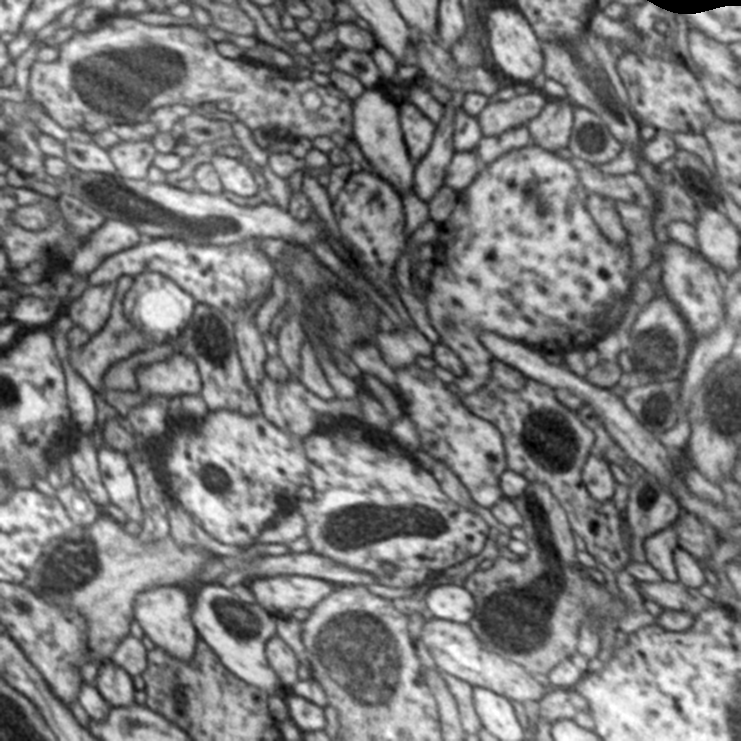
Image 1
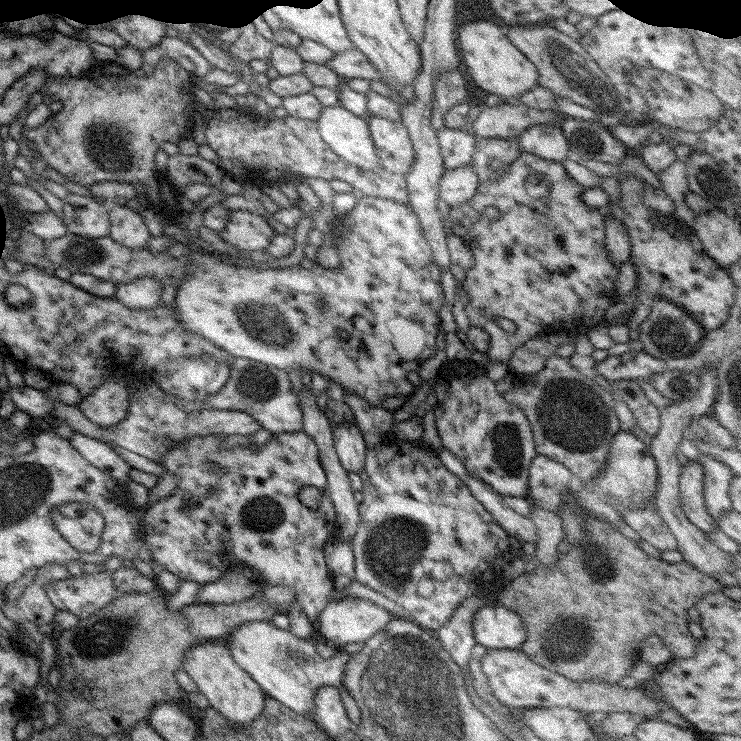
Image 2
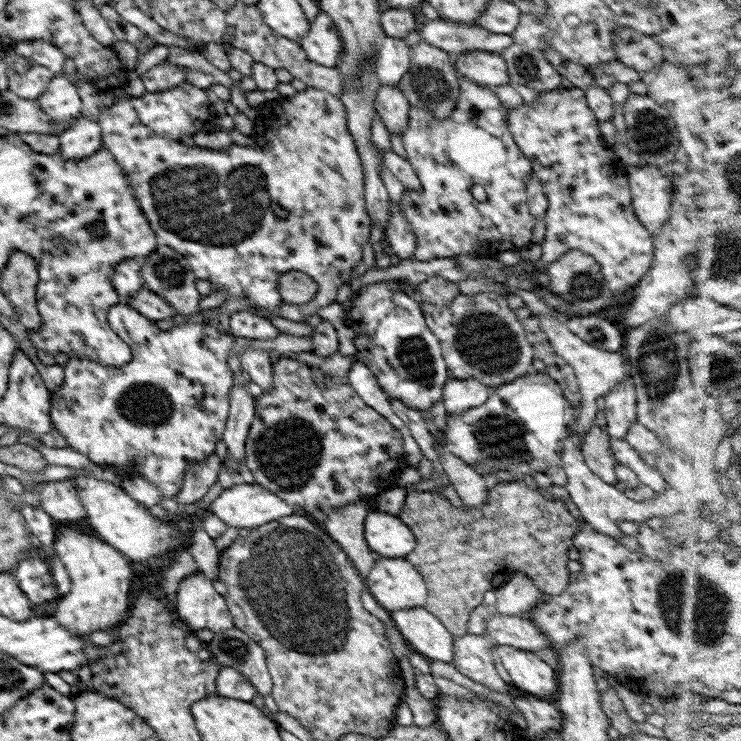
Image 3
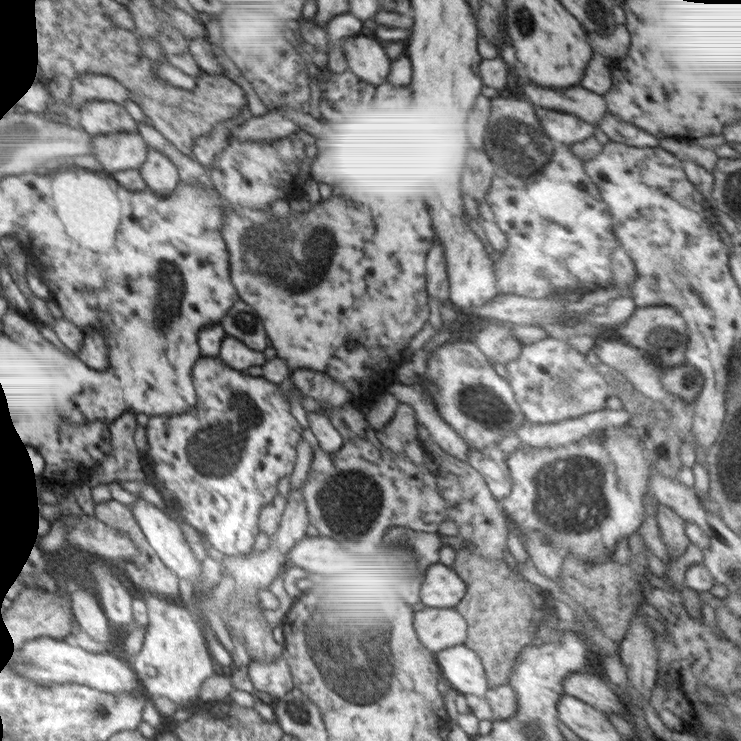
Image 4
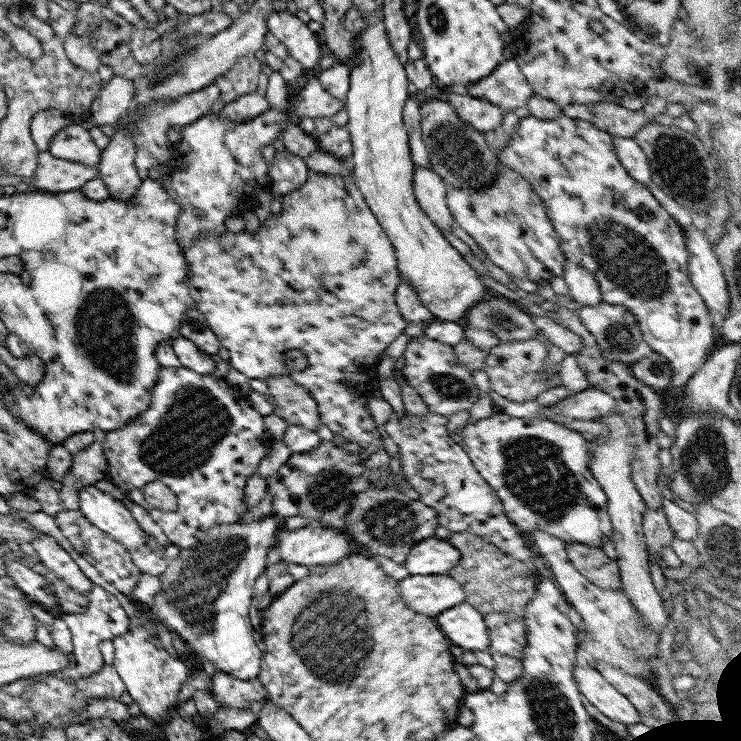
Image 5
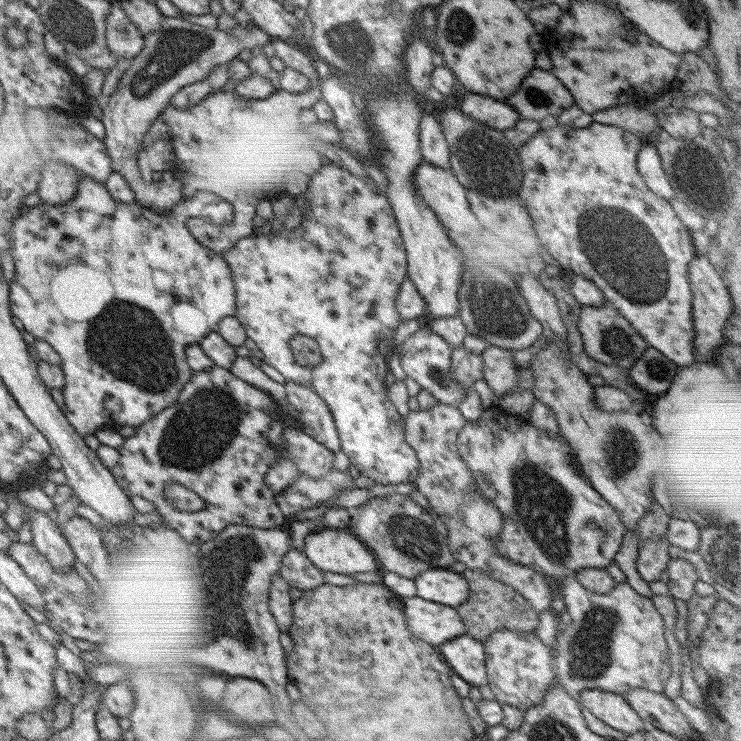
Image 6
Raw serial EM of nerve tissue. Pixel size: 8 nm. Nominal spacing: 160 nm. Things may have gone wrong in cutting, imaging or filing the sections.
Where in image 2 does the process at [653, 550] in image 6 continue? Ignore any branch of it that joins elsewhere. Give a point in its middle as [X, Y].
[692, 497]

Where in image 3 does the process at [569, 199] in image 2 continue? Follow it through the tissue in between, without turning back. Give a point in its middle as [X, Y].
[444, 217]

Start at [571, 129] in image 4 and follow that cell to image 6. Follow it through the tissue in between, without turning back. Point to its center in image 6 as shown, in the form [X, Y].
[494, 114]

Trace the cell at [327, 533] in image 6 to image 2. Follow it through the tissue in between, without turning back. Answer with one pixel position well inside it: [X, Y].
[348, 622]

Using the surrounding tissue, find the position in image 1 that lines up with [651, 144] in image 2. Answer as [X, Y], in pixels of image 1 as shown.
[648, 146]

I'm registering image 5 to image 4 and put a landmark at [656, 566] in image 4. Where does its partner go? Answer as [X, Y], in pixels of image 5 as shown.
[641, 540]

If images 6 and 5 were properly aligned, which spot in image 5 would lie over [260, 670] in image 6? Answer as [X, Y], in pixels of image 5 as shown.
[243, 680]

